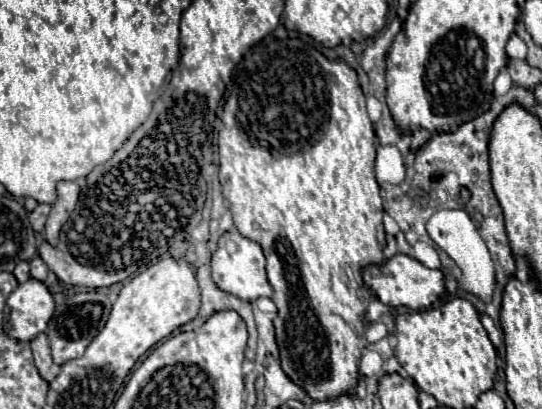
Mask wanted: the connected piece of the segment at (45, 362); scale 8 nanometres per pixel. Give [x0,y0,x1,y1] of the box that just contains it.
[32,335,60,381]

